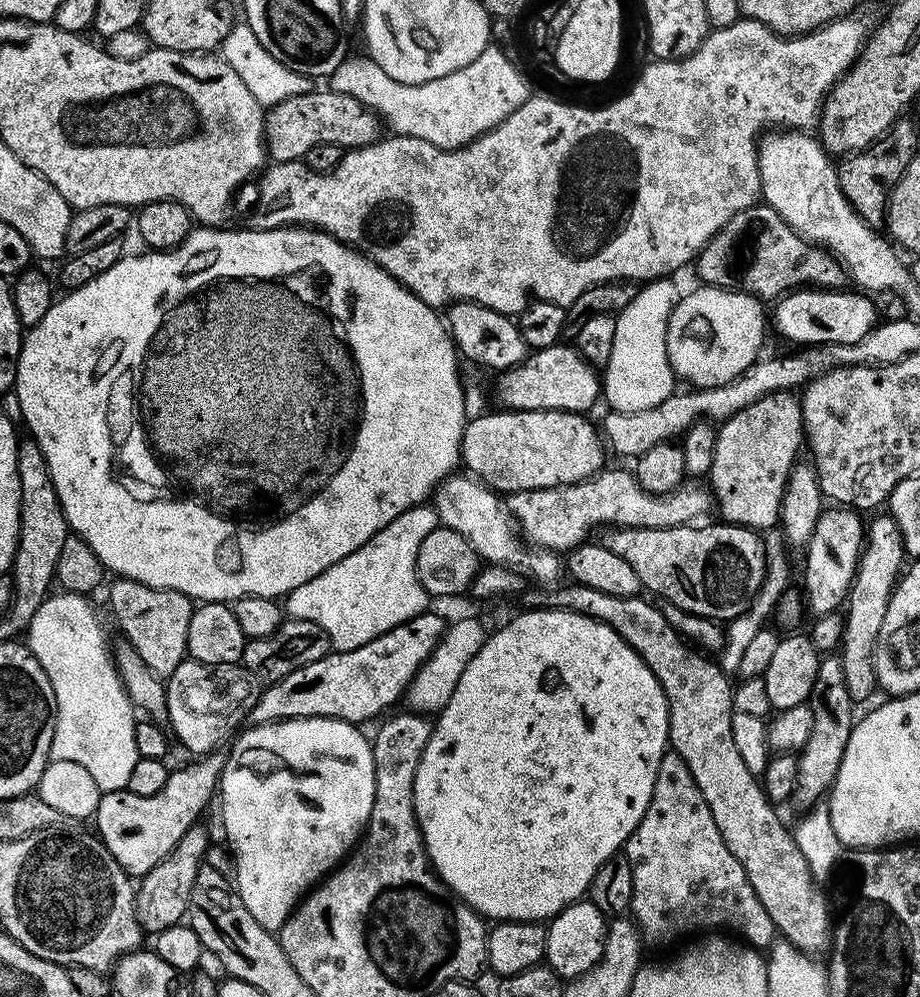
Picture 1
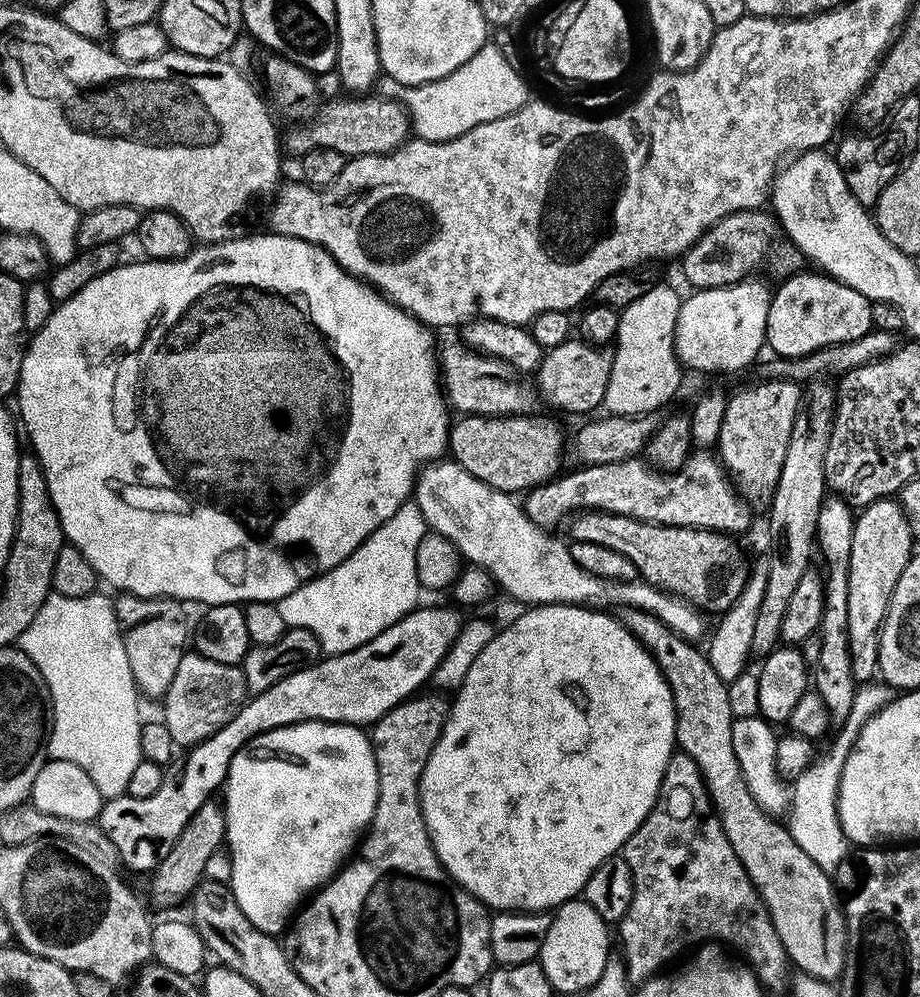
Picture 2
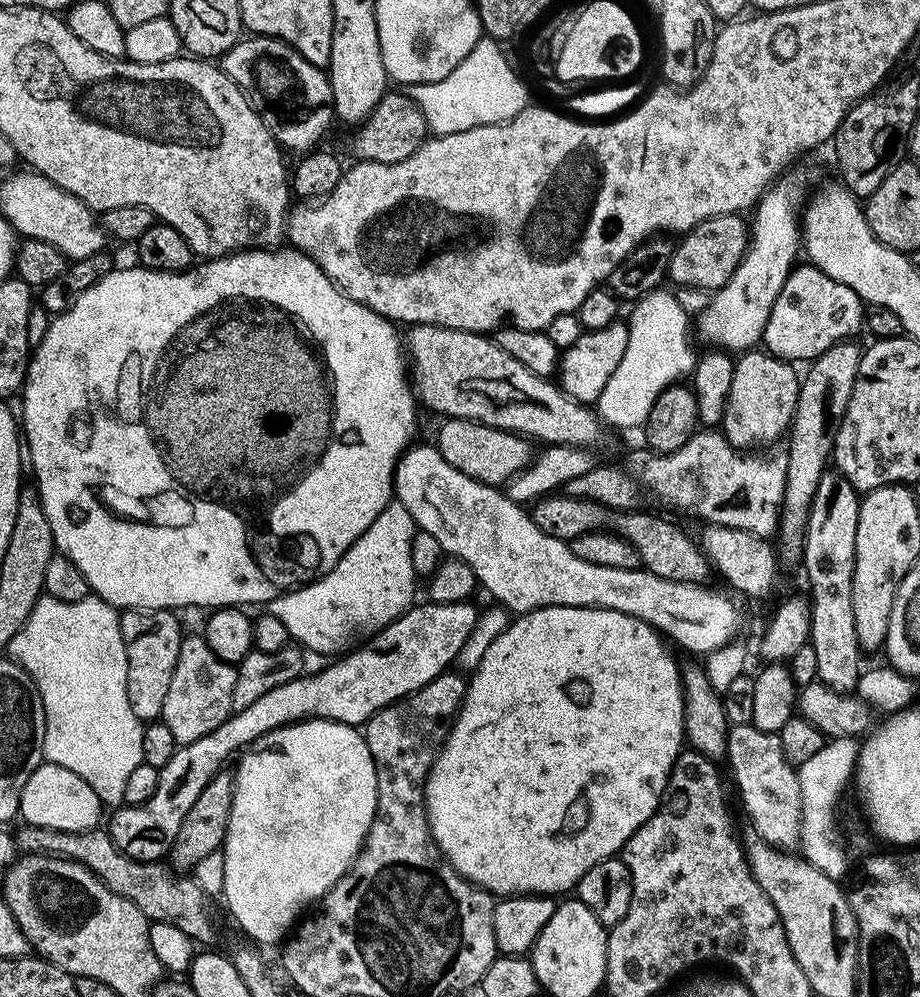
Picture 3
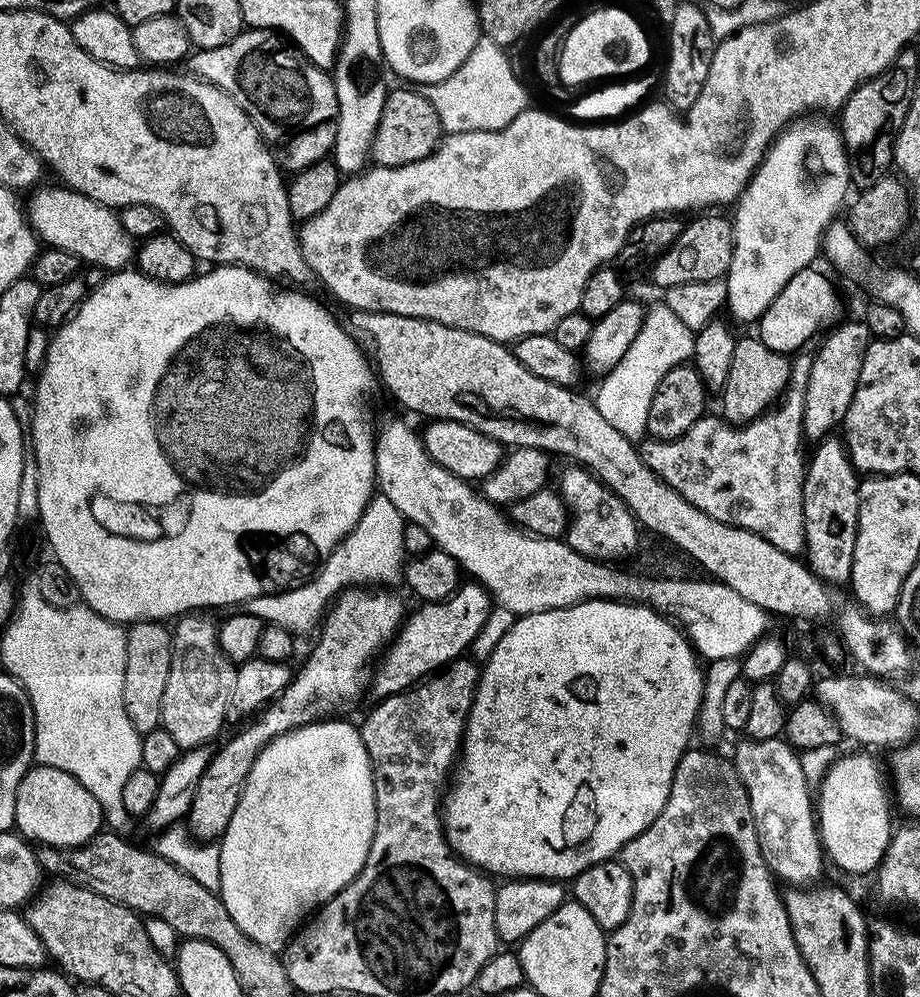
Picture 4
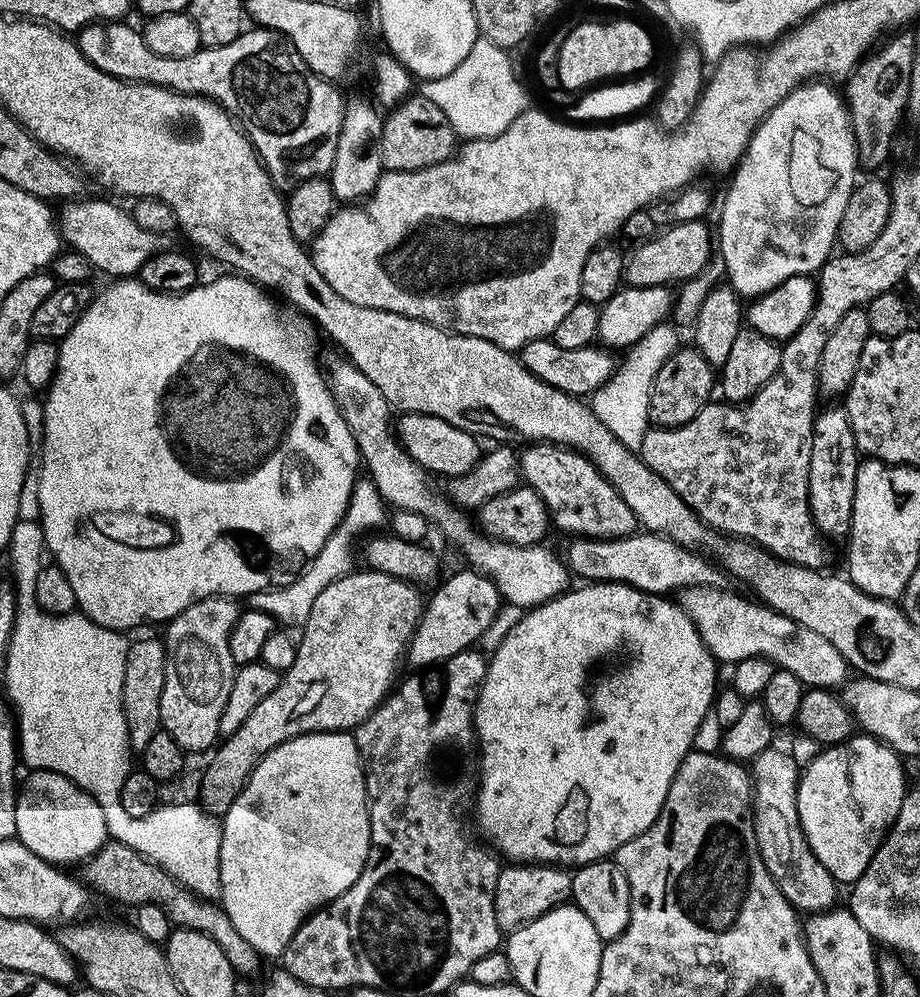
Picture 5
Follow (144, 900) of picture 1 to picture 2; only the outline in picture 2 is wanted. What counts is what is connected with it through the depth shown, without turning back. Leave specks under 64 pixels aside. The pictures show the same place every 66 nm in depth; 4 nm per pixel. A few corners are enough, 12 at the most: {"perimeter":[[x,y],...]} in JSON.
{"perimeter":[[210,799],[151,873],[160,908],[187,901],[226,840]]}

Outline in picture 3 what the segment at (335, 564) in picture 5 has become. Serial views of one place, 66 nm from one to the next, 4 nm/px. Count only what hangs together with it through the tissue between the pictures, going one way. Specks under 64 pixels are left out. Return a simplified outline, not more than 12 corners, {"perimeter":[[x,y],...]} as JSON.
{"perimeter":[[388,504],[334,570],[268,601],[309,653],[413,607],[416,523]]}

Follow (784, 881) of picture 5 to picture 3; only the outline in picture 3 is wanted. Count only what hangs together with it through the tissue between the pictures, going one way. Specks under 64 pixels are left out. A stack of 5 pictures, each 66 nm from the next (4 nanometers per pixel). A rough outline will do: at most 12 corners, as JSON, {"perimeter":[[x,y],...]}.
{"perimeter":[[731,725],[725,757],[753,831],[800,843],[800,784],[779,733]]}

